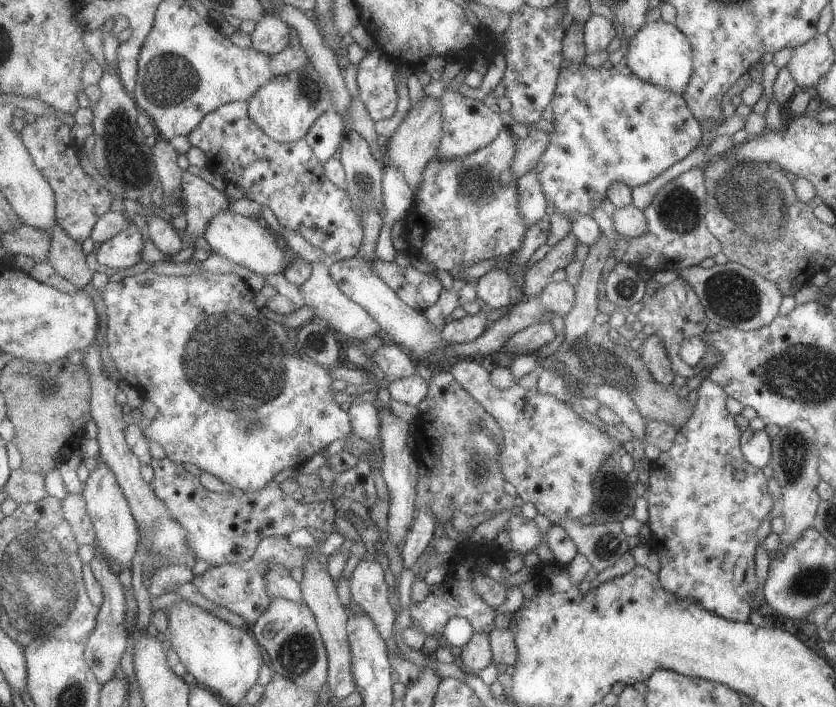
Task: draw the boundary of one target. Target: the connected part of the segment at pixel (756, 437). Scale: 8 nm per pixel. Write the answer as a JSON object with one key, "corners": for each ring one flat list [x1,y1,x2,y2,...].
{"corners":[[747,427,740,433,739,450,749,464,761,469,769,462,771,439,763,429,756,431]]}

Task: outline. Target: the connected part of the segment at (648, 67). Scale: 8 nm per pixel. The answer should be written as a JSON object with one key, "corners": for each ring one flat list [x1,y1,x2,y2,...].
{"corners":[[661,19,645,23,635,32,635,36,628,41,627,54,623,61,643,82,666,88,678,95,683,94,693,68,687,38,674,24]]}

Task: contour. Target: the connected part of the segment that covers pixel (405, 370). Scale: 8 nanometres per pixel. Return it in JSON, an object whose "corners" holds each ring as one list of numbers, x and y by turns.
{"corners":[[388,341,372,352,369,358,392,380,411,377,418,372,413,356,395,342]]}

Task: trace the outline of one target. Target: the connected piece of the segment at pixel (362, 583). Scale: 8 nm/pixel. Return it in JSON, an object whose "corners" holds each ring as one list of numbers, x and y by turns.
{"corners":[[377,560,360,561,351,575,354,600,373,618,381,636,388,641,395,632,398,611,389,602,389,583]]}

